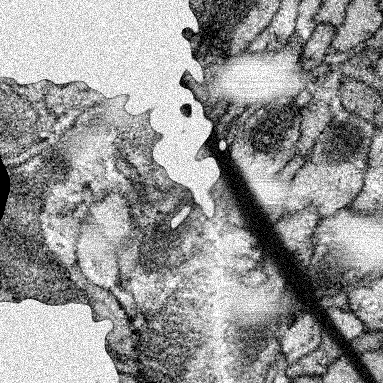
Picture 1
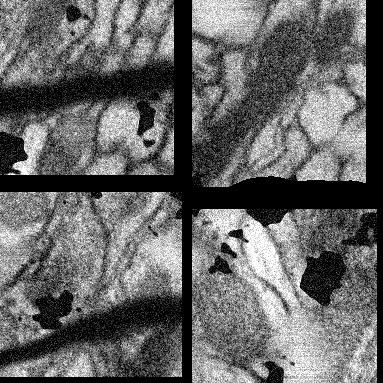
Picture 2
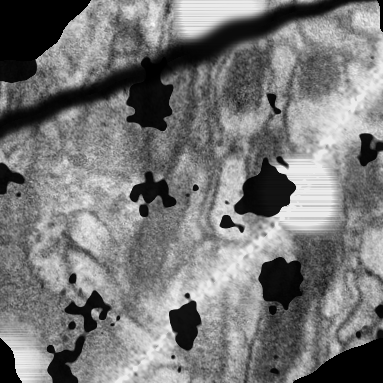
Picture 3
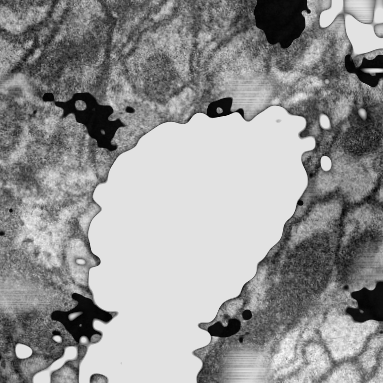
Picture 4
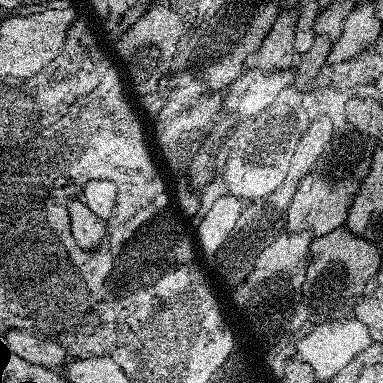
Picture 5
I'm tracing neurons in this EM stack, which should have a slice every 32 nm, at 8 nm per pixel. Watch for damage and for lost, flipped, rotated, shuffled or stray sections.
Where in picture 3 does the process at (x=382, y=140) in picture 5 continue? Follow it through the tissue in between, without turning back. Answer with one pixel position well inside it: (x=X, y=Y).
(x=329, y=35)

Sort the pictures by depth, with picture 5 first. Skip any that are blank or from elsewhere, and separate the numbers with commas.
5, 3, 1, 2, 4

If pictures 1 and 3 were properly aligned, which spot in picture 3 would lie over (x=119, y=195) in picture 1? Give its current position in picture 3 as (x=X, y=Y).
(x=93, y=216)

